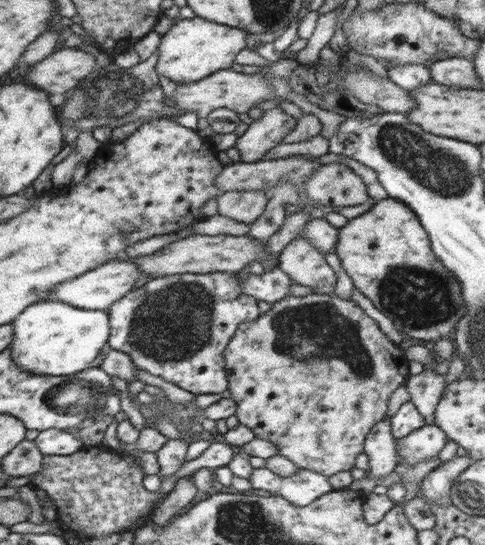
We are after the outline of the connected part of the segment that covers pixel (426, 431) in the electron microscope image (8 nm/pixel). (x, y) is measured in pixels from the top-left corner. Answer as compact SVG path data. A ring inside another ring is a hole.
M424 424L395 441L396 465L414 465L420 461L436 458L436 455L447 443L445 433L432 424Z

